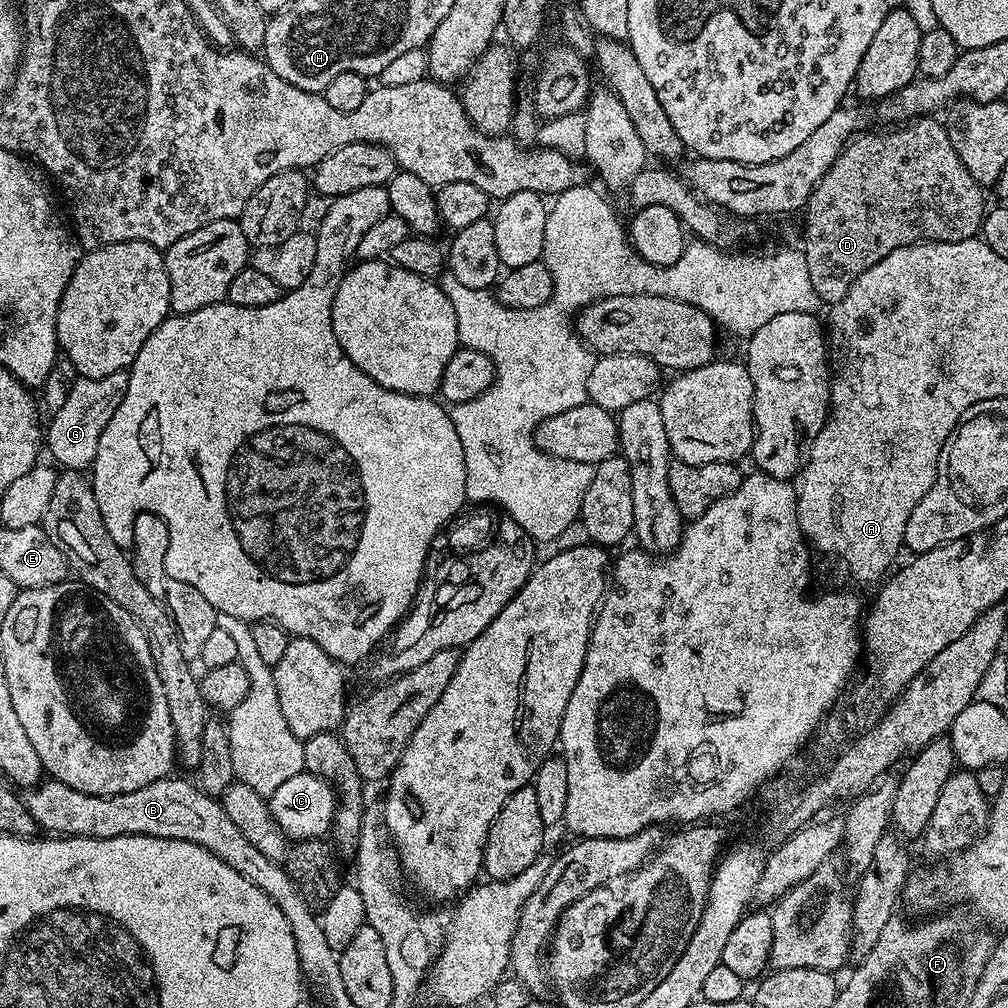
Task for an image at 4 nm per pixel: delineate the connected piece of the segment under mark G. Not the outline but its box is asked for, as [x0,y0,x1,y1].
[46,372,128,470]

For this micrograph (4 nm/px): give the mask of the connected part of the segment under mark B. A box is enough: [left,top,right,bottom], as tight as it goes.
[114,776,317,934]

